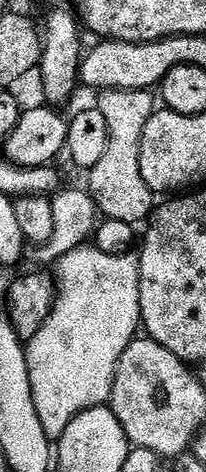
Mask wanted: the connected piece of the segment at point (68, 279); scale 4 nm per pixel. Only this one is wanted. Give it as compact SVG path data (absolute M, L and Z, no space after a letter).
M82 246L69 250L54 265L57 291L51 313L34 338L25 344L33 403L45 434L52 442L58 441L65 433L65 428L78 412L108 403L118 360L140 331L139 261L129 255L105 253L96 246Z

